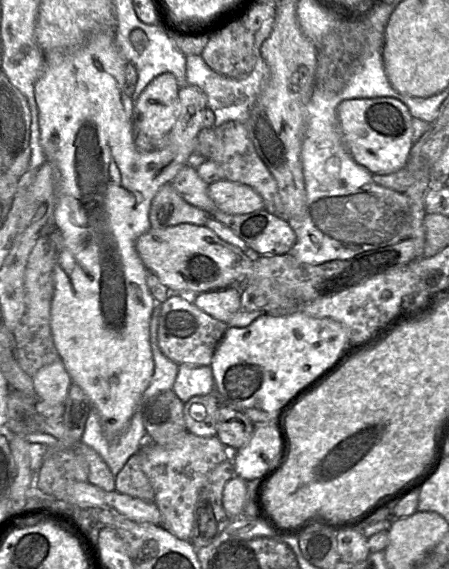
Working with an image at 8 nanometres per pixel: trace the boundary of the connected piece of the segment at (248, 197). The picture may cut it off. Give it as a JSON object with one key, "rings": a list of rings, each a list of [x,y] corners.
{"rings":[[[228,180],[212,182],[207,192],[217,208],[227,214],[249,214],[263,209],[262,197],[242,183]]]}

